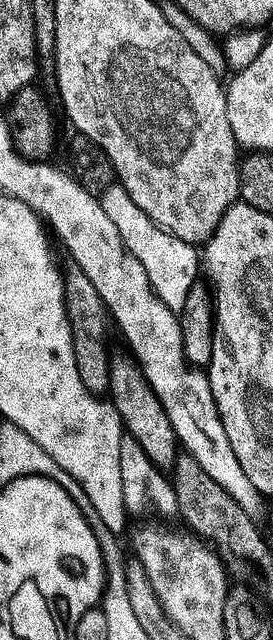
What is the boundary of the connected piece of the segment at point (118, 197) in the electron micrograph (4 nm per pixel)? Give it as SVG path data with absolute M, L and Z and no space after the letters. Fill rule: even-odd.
M120 184L112 185L105 192L103 204L111 223L119 227L119 235L123 235L125 248L135 259L139 259L139 263L143 263L151 287L157 292L157 297L171 312L182 314L188 293L199 281L199 276L197 276L197 269L199 273L198 250L178 237L166 233L164 229L160 229L146 213L139 211L131 195L126 189L121 188Z

